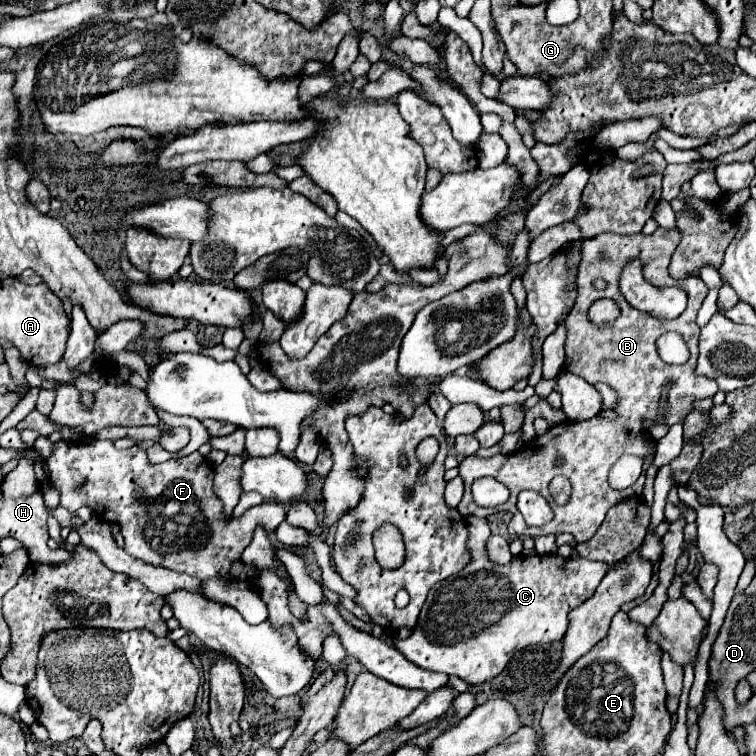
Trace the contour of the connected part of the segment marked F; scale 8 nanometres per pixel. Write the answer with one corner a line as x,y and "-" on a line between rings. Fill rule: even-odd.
96,440
90,444
62,444
54,442
52,454
46,458
46,466
50,470
50,482
60,492
60,506
68,512
76,512
80,506
88,506
94,514
104,522
120,524
124,530
126,546
124,550
154,566
164,566
176,572
186,572
194,578
222,578
228,574
230,564
240,560
240,552
252,541
257,526
264,526
266,532
273,531
284,518
286,508
278,502
262,502
246,510
239,518
224,520
222,500
213,490
214,471
200,452
192,452
178,460
168,460
162,464
150,464
146,460
146,452
138,446
116,450
110,440
-
84,482
82,490
76,486

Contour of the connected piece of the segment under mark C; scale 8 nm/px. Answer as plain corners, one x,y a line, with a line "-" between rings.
468,516
470,524
470,552
474,552
474,560
458,574
434,584
428,592
424,608
420,612
418,624
406,640
396,640
396,648
416,666
430,672
444,672
462,678
468,684
482,684
498,676
508,660
526,646
546,644
554,640
562,640
568,630
568,614
588,600
598,584
602,582
608,564
596,562
588,558
564,558
560,554
536,554
536,556
518,556
510,564
502,566
498,562
490,562
486,552
488,534
486,528
490,524
484,518

